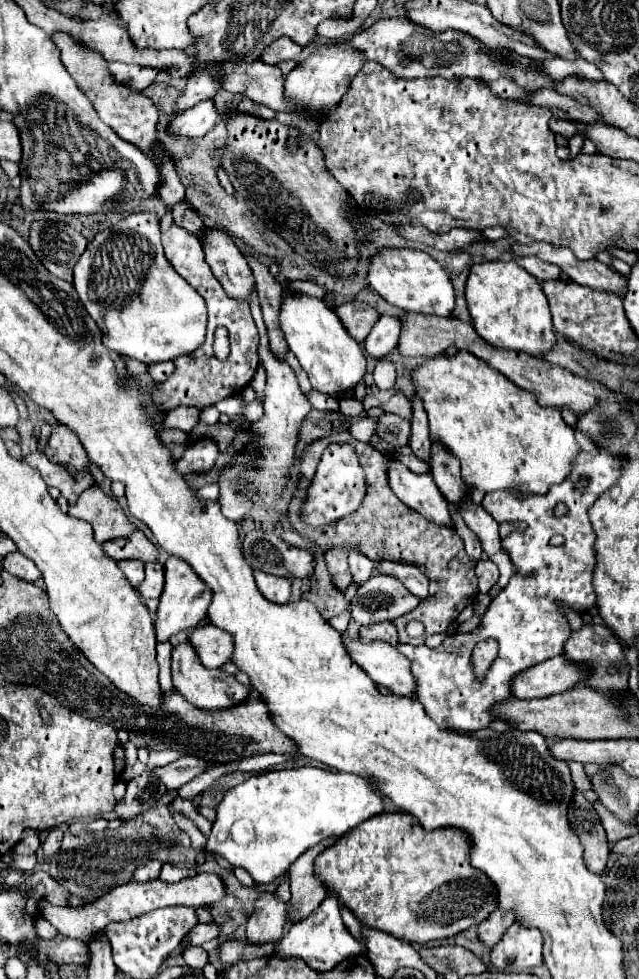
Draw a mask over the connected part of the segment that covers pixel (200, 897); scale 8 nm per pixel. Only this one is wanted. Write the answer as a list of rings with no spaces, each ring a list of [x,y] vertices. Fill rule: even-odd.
[[[197,873],[195,877],[187,877],[181,879],[179,883],[163,883],[161,879],[153,879],[153,881],[145,881],[145,883],[137,883],[137,881],[129,881],[117,889],[113,889],[111,893],[127,893],[127,919],[137,917],[137,909],[139,915],[145,915],[149,911],[155,911],[159,907],[167,907],[167,905],[189,905],[189,907],[203,907],[215,901],[221,901],[227,895],[227,887],[221,881],[219,875],[215,873]]]

